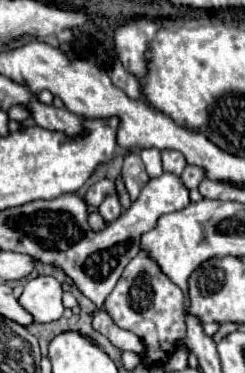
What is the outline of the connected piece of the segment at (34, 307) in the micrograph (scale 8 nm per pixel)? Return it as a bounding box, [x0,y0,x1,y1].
[19,276,63,324]

